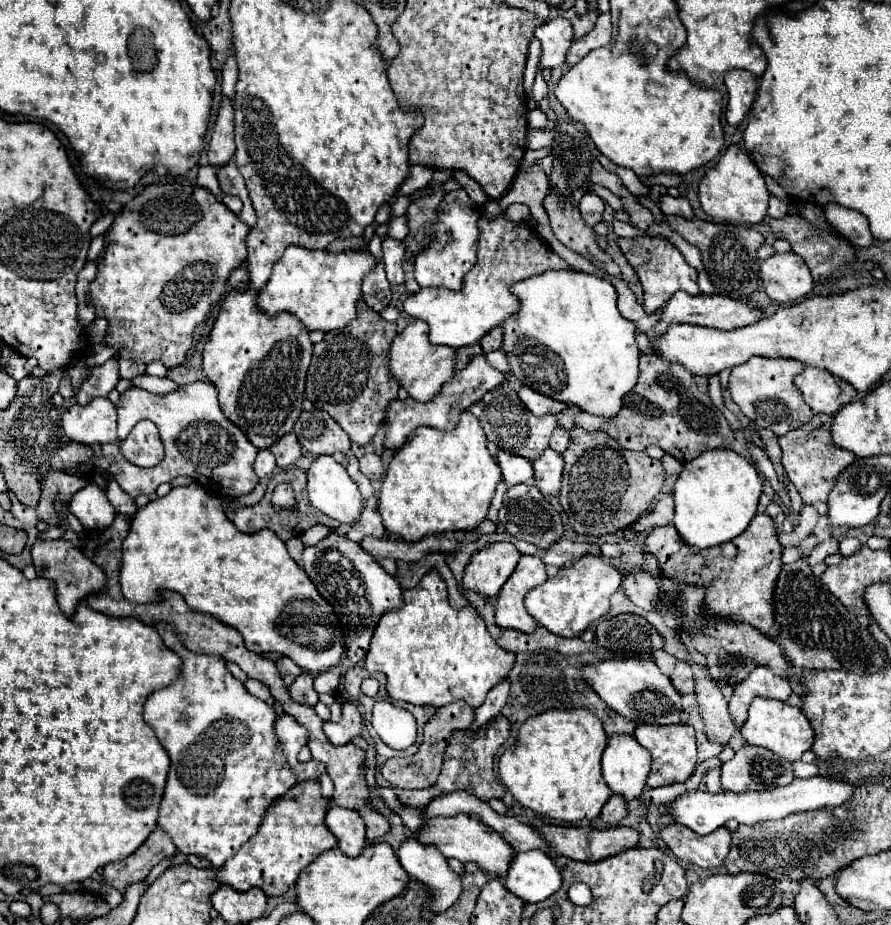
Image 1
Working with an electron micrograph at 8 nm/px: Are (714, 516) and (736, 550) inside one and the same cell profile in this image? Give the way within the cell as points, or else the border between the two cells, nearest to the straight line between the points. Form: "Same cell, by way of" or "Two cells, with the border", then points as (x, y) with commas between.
Two cells, with the border (679, 534), (688, 544), (701, 549), (730, 543), (730, 540), (742, 535), (742, 532), (749, 528), (750, 522), (759, 512)

